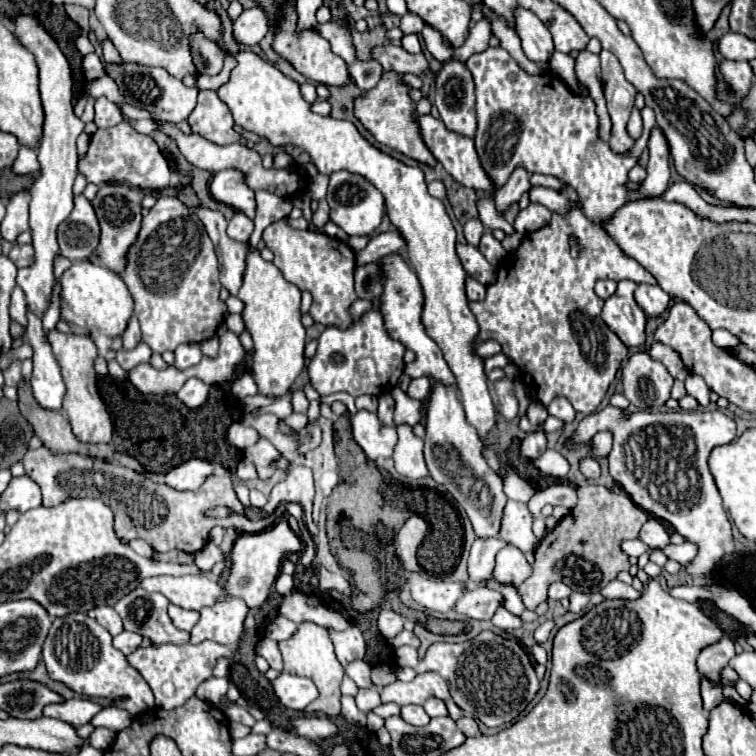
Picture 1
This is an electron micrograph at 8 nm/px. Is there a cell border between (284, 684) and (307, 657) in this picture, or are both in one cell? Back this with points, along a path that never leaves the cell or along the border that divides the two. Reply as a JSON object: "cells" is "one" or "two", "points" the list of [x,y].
{"cells":"two","points":[[283,671],[309,678],[318,687],[318,699],[308,704],[303,713]]}

